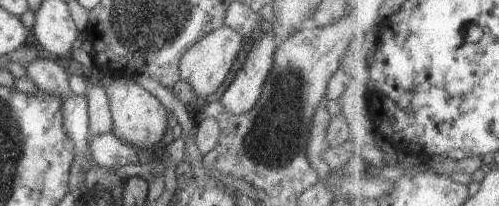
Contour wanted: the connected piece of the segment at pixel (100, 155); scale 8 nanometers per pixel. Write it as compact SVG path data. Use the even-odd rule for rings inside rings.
M111 132L92 136L88 149L93 161L107 169L138 163L136 149L119 141Z

